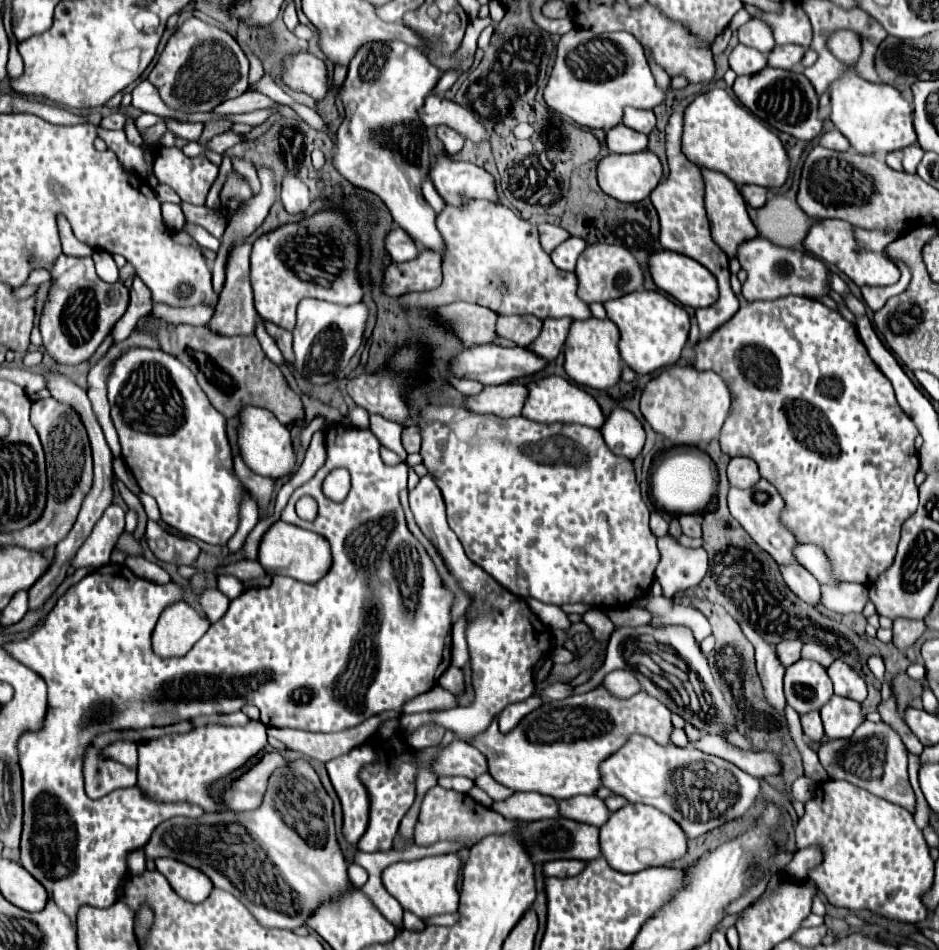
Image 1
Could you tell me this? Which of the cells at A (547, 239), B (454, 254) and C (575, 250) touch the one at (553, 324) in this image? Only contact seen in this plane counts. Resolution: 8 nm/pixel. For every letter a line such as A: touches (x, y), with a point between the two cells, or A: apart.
A: apart
B: touches (558, 317)
C: apart

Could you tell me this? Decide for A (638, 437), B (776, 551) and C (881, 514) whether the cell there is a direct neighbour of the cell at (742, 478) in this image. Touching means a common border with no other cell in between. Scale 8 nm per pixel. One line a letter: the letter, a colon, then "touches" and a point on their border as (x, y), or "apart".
A: apart
B: touches (746, 488)
C: touches (751, 460)

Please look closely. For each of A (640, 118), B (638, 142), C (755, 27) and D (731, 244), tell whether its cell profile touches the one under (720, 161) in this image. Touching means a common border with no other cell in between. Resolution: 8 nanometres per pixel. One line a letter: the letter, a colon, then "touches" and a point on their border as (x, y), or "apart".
A: apart
B: apart
C: apart
D: touches (723, 172)

